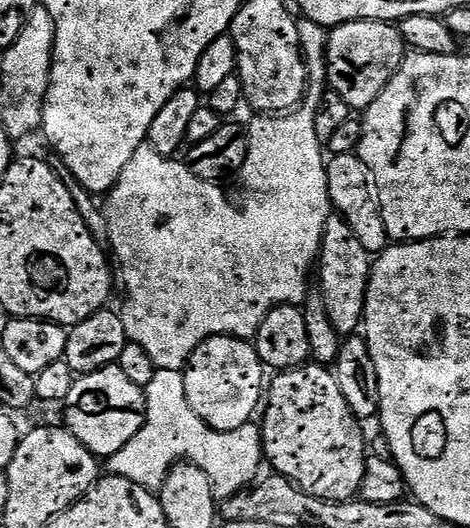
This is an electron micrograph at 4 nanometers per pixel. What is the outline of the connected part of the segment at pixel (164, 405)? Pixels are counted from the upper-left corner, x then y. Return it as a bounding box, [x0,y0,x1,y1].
[108,370,264,502]

